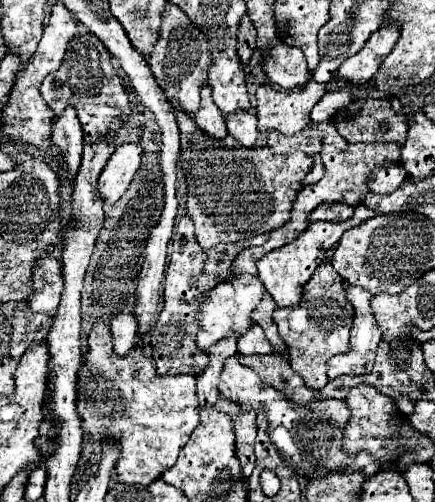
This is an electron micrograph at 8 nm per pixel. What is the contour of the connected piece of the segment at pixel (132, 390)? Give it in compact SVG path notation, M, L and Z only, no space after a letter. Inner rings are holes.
M95 322L89 344L85 366L79 368L77 374L79 390L77 390L77 412L83 420L83 430L91 434L93 440L113 438L121 446L121 458L117 460L117 480L125 484L151 484L157 480L167 468L177 462L181 448L187 444L191 432L197 428L199 422L199 400L195 392L195 376L159 376L155 372L153 358L145 356L141 348L133 348L127 356L115 356L111 346L111 332L109 326L103 322Z

